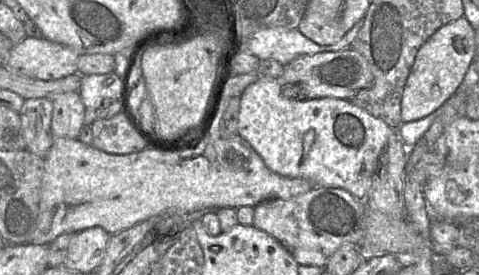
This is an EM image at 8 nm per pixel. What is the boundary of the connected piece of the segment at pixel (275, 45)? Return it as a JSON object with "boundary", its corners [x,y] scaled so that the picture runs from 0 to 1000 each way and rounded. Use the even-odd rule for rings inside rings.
{"boundary":[[[760,73],[747,76],[706,153],[683,167],[660,160],[622,105],[549,102],[524,131],[514,182],[543,218],[572,215],[595,240],[626,200],[697,189],[731,171],[758,84]]]}

